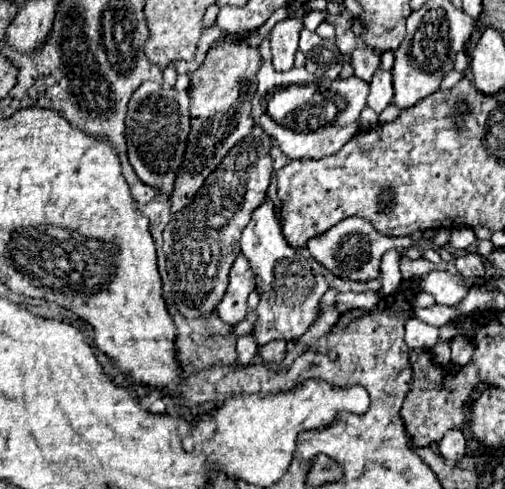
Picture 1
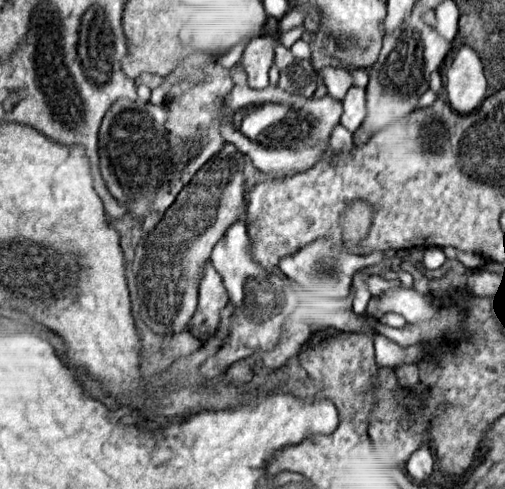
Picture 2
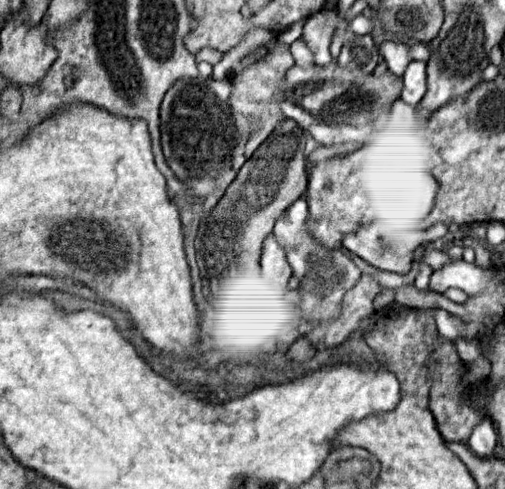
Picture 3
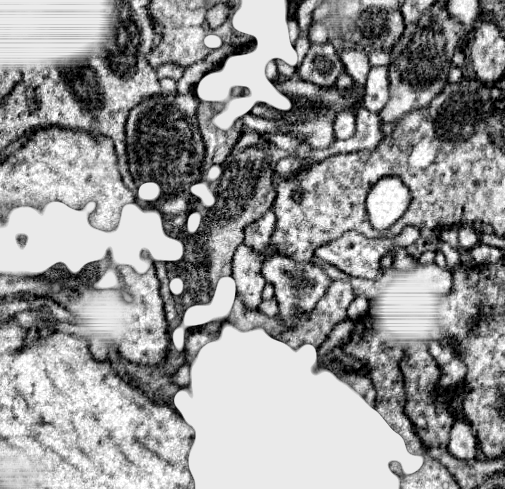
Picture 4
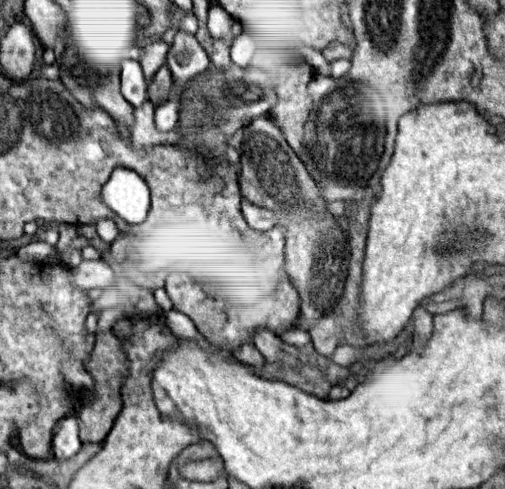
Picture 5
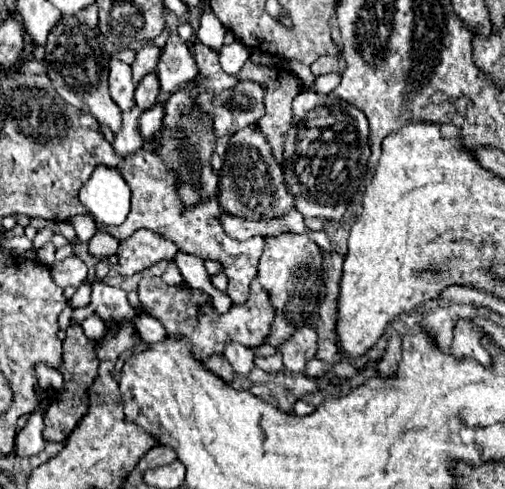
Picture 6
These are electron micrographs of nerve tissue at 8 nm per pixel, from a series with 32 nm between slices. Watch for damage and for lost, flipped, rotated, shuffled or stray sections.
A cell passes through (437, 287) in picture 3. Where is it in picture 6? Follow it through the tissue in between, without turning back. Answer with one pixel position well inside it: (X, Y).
(72, 273)

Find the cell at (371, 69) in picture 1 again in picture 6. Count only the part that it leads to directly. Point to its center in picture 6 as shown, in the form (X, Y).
(146, 61)

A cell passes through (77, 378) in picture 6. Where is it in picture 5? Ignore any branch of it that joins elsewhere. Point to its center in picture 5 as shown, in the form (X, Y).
(108, 364)

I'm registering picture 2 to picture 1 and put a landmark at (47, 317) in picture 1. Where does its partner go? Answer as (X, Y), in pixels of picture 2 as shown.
(18, 330)

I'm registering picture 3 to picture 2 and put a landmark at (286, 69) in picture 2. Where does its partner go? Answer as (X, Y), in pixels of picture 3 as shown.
(347, 44)

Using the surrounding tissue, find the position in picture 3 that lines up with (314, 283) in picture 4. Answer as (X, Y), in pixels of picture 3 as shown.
(342, 274)

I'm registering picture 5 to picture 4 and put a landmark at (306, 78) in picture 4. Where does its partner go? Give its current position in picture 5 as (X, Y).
(201, 67)

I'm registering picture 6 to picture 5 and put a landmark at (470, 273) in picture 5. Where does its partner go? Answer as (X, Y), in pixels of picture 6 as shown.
(444, 297)

